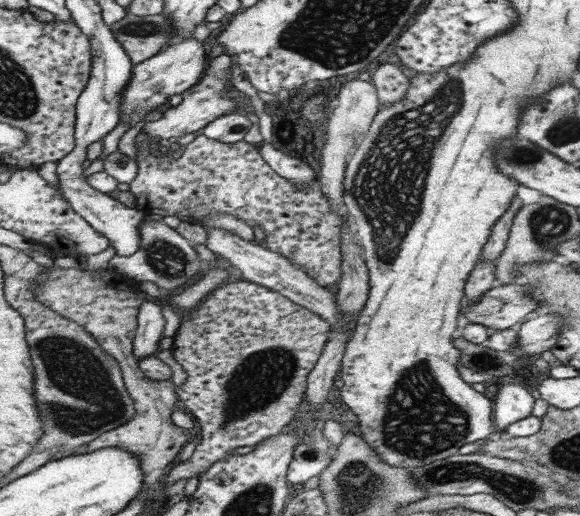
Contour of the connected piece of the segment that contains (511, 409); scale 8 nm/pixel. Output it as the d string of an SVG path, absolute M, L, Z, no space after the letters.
M501 383L501 386L497 386L494 402L498 437L502 436L509 424L527 418L531 414L533 401L530 392L518 384Z

